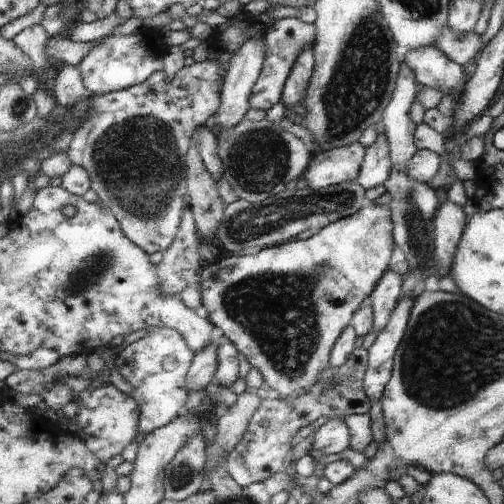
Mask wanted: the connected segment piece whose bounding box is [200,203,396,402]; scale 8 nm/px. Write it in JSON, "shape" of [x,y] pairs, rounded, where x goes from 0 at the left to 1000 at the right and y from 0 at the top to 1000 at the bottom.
{"shape":[[[740,403],[696,429],[659,442],[619,470],[573,476],[518,494],[504,508],[460,506],[405,522],[399,534],[401,603],[440,671],[462,677],[484,710],[520,742],[526,770],[542,770],[569,798],[593,794],[629,762],[633,742],[655,724],[661,688],[716,599],[740,583],[780,522],[782,440],[772,407]]]}

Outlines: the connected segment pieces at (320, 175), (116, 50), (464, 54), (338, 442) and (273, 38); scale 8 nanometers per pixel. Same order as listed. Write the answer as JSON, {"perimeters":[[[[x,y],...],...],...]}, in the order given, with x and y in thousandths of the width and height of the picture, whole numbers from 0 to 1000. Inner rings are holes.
{"perimeters":[[[[700,284],[641,300],[619,312],[601,355],[621,377],[710,357],[728,292]]],[[[288,52],[272,67],[260,67],[260,71],[212,75],[204,87],[188,91],[185,103],[157,131],[169,171],[187,188],[282,169],[304,147],[325,139],[323,115],[331,107],[331,95],[333,91],[323,83],[321,62]]],[[[891,52],[879,56],[879,67],[871,71],[863,91],[871,93],[883,111],[891,111],[899,123],[915,131],[931,131],[960,97],[958,75],[952,67],[938,62],[931,67],[907,69],[907,63],[899,63]]],[[[661,827],[637,845],[621,865],[615,897],[673,901],[696,885],[696,853],[685,827]]],[[[563,34],[550,38],[528,58],[526,63],[526,127],[518,155],[502,175],[498,190],[498,214],[506,218],[534,218],[562,194],[565,169],[589,127],[597,119],[597,107],[609,99],[625,99],[629,87],[629,56],[625,48],[599,44],[595,38]]]]}

